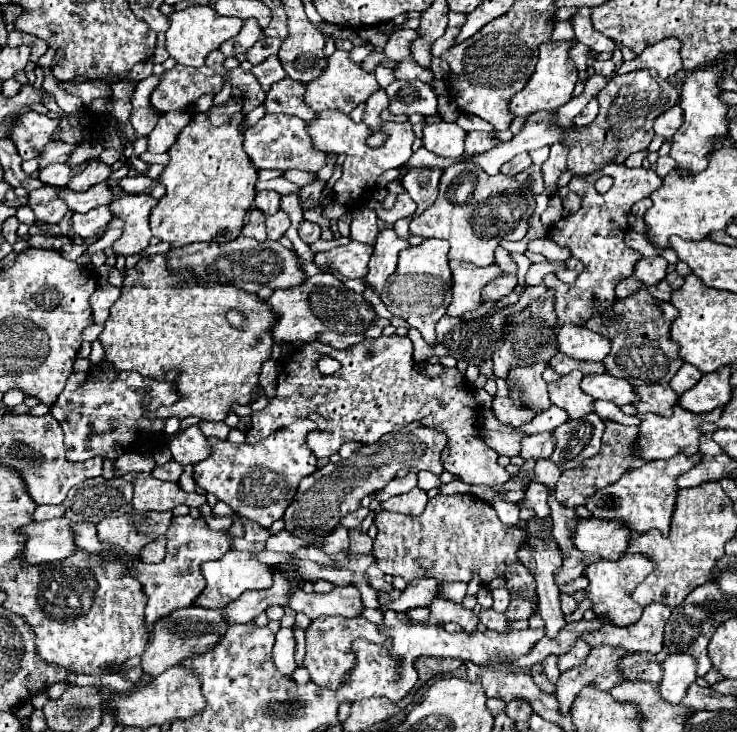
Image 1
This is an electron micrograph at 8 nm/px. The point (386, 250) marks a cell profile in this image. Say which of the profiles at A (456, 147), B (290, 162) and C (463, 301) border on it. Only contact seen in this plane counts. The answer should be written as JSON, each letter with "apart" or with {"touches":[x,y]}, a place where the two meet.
{"A":"apart","B":"apart","C":"apart"}

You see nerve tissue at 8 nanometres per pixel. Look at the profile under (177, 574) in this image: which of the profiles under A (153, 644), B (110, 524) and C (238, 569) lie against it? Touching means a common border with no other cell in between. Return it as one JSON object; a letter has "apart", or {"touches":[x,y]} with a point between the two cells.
{"A":{"touches":[168,615]},"B":{"touches":[169,525]},"C":{"touches":[202,573]}}

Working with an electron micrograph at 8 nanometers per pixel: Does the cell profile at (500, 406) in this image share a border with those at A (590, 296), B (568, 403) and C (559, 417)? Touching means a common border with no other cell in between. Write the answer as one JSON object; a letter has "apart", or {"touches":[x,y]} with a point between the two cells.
{"A":"apart","B":"apart","C":{"touches":[527,422]}}

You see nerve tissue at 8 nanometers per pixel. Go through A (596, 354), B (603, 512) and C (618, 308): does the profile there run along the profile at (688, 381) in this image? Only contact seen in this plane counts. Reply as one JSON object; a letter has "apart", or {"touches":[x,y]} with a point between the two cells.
{"A":"apart","B":"apart","C":{"touches":[675,374]}}

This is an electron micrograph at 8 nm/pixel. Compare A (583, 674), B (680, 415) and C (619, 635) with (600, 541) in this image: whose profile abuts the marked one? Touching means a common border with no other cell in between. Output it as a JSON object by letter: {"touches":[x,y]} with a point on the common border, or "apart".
{"A":"apart","B":"apart","C":"apart"}

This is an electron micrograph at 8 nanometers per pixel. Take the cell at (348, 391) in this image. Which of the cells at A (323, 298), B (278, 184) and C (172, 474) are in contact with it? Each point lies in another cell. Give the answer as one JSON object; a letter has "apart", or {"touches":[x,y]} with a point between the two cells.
{"A":{"touches":[333,346]},"B":"apart","C":"apart"}

